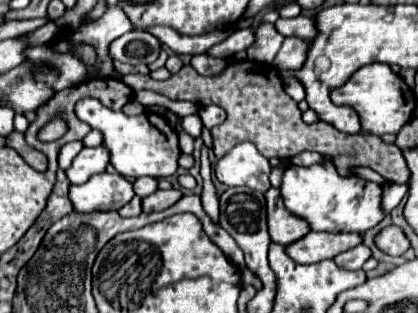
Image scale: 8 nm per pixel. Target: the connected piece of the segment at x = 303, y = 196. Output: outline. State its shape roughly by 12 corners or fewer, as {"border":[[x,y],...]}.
{"border":[[288,166],[284,206],[316,232],[366,232],[382,188],[334,166]]}

